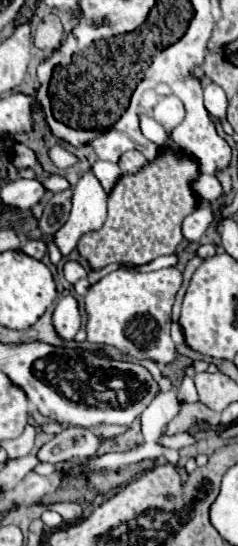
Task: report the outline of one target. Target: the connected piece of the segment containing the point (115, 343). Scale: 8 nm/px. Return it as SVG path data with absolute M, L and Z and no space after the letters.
M176 267L152 273L112 271L90 285L84 301L88 313L88 341L94 345L116 347L136 359L156 359L170 363L176 359L176 345L170 339L170 313L174 295L182 285L182 273Z

